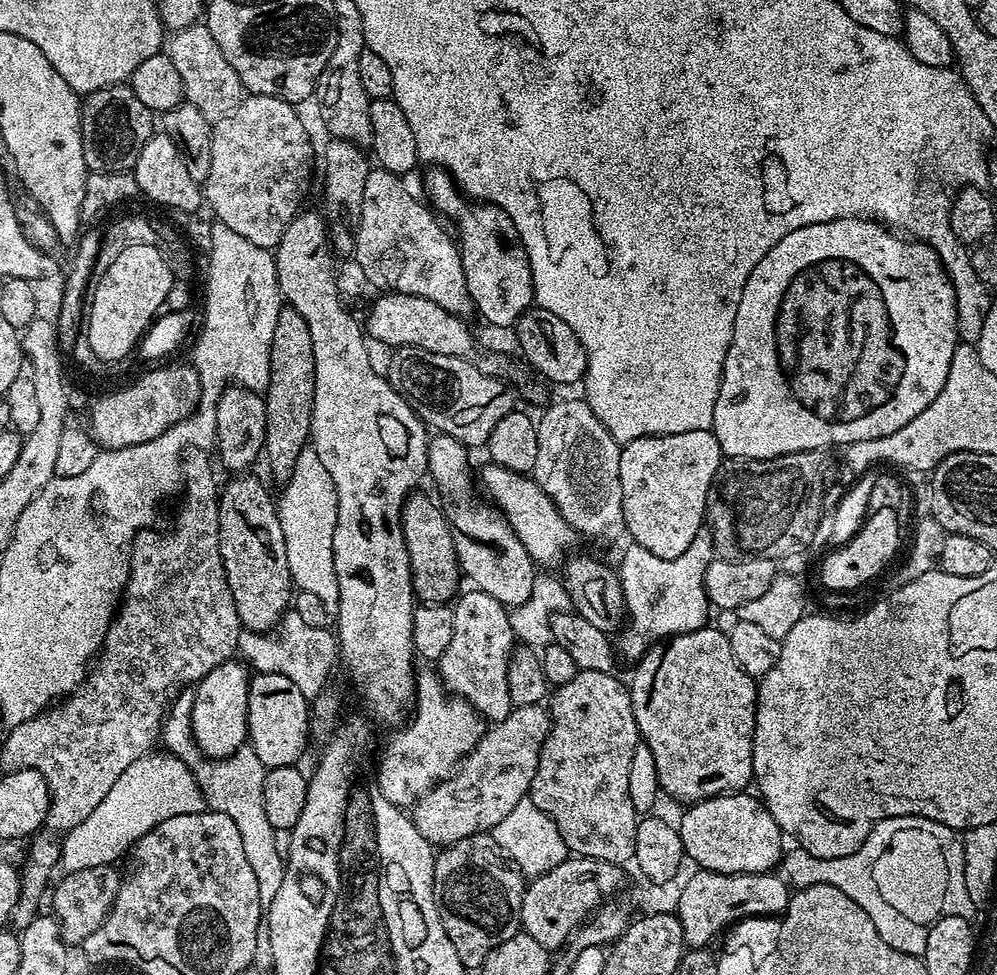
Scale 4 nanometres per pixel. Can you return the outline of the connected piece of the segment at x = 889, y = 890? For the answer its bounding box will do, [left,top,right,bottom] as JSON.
[782,816,978,957]

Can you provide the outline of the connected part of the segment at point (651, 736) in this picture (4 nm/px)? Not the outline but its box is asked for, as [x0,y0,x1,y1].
[630,626,757,802]

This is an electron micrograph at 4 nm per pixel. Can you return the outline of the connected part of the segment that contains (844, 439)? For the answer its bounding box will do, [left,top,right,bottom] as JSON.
[710,216,957,460]

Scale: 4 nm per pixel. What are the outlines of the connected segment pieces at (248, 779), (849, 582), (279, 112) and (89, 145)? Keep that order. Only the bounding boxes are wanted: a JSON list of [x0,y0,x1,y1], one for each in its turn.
[[163,690,286,906],[820,506,902,592],[202,94,312,250],[80,84,154,172]]

